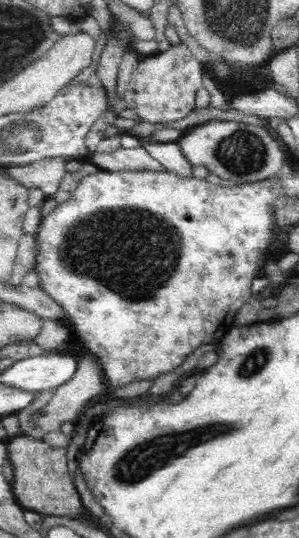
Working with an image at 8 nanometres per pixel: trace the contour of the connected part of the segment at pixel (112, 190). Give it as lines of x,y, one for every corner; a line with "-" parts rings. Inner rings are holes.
98,169
84,176
73,192
73,197
58,205
43,218
35,234
37,251
36,272
45,289
69,313
68,327
73,338
78,339
103,365
105,379
112,387
122,387
134,381
153,381
178,369
184,360
200,345
217,343
233,328
236,313
254,296
253,279
263,270
265,256
274,231
273,202
277,197
274,182
260,180
253,184
222,186
206,181
206,178
178,177
175,173
162,171
119,172

